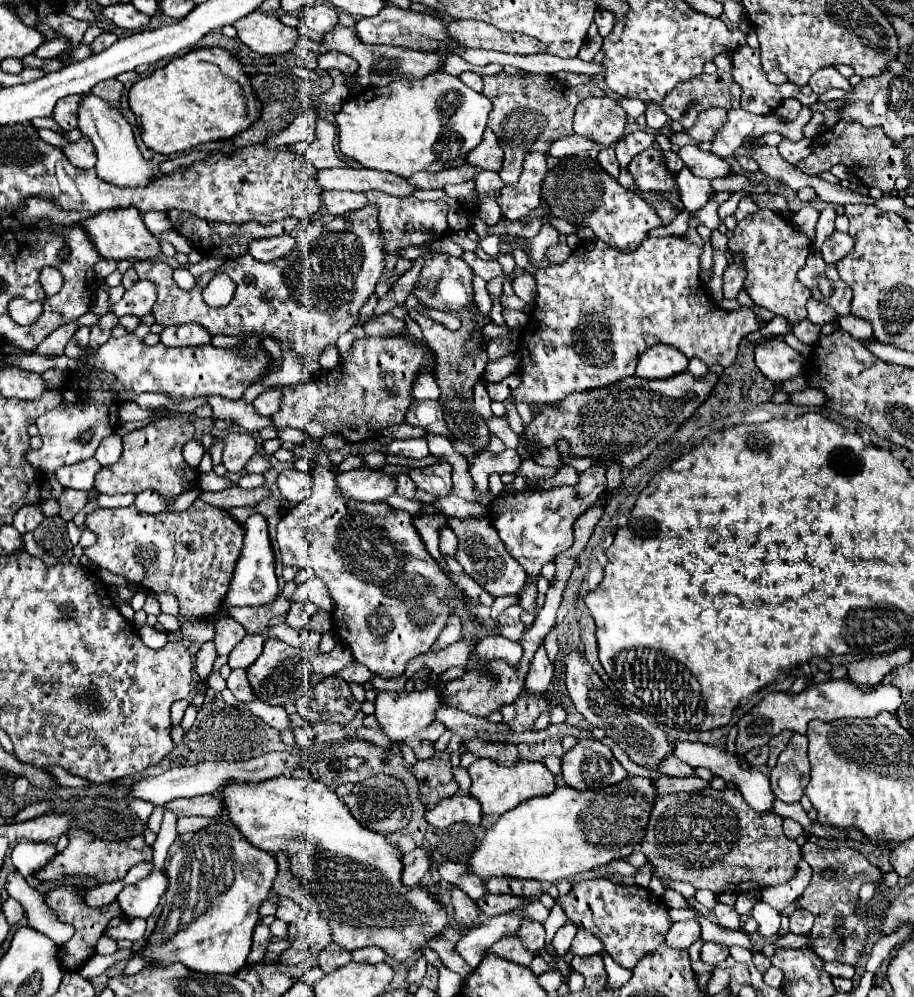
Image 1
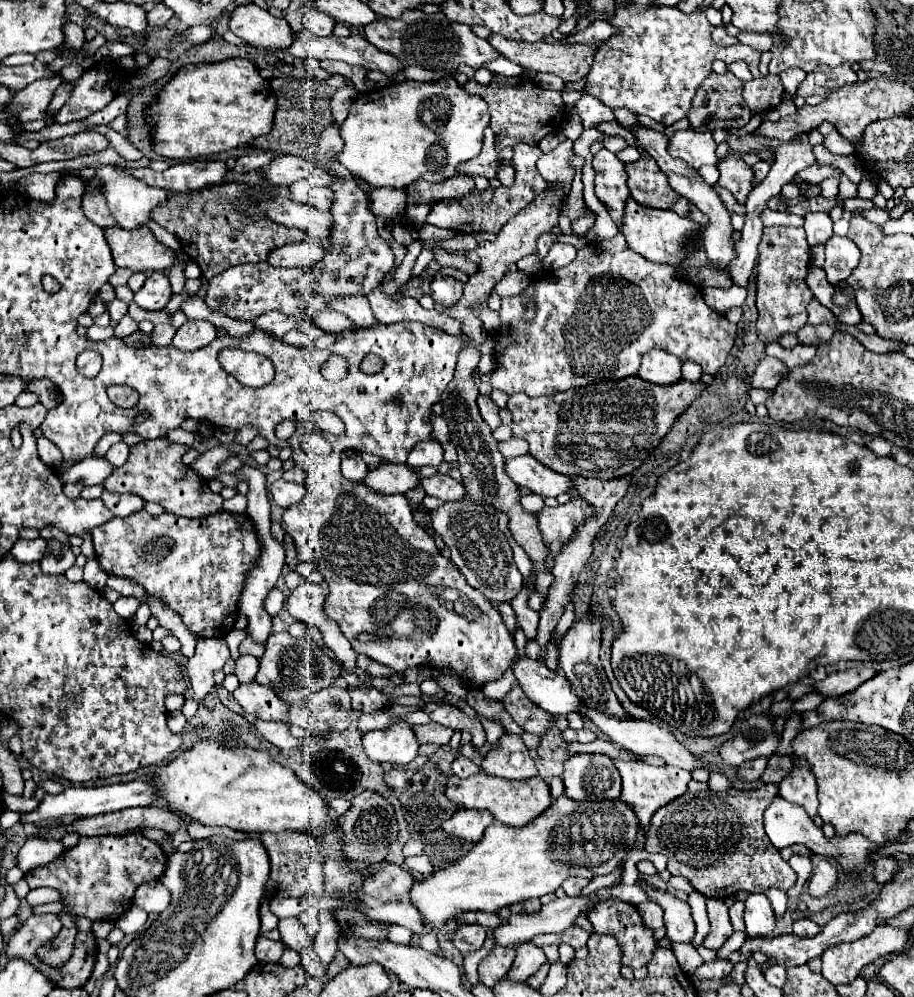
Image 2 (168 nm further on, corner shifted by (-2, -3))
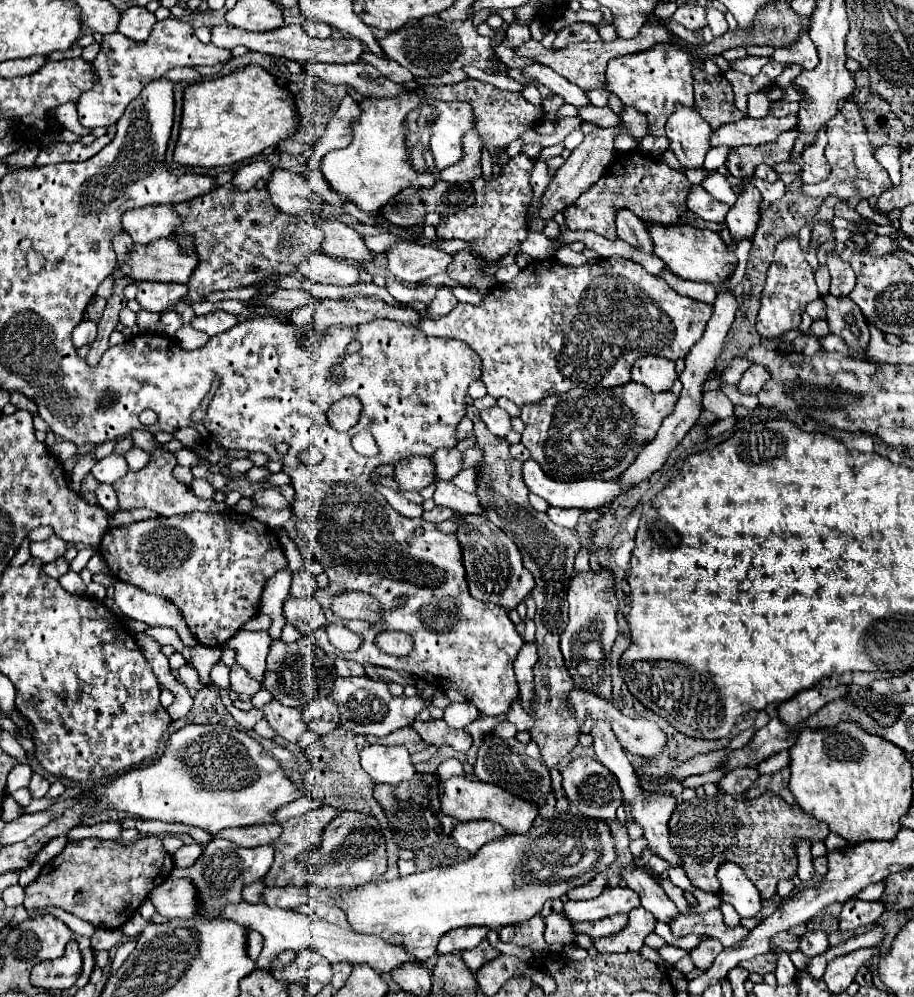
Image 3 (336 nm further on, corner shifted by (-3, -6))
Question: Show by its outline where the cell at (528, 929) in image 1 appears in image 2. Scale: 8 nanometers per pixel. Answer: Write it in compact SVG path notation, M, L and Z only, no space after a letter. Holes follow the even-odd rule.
M522 943L520 947L516 947L516 953L518 955L514 959L514 965L506 975L508 979L514 979L514 981L526 981L546 961L544 951L534 943Z

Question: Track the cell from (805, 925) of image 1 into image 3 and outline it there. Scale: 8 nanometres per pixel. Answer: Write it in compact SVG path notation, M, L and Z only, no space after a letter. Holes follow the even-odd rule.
M817 930L817 932L809 932L805 936L801 936L801 948L799 948L805 956L813 958L819 954L825 954L829 950L829 942L827 942L827 934Z

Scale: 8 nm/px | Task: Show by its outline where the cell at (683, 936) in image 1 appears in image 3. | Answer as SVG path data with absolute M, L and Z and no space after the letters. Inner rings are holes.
M641 868L621 870L621 880L625 882L627 888L631 888L639 894L641 906L647 912L655 914L655 918L659 922L669 924L679 914L677 906L667 898L667 894L663 894L657 880L653 880L645 870L641 870Z

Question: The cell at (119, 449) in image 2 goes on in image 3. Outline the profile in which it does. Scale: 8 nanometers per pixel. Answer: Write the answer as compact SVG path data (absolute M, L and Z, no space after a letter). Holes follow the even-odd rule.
M133 446L133 448L125 454L125 460L127 460L127 464L129 464L131 470L141 470L141 468L145 468L147 462L149 462L149 452Z

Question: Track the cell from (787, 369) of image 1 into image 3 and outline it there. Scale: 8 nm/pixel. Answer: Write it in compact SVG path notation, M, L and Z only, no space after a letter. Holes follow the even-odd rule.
M749 366L741 378L741 382L737 384L739 392L743 394L757 394L761 390L761 386L765 384L765 378L769 378L769 372L763 366Z

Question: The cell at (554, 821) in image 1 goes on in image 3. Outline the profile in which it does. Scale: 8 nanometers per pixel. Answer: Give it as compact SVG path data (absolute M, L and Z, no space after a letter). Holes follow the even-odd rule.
M567 812L533 826L527 834L509 834L509 838L501 838L501 842L483 846L477 854L461 864L431 868L405 878L381 880L371 882L369 886L351 888L349 892L337 896L337 908L345 912L353 932L375 934L393 946L403 946L415 960L425 962L437 954L437 942L445 932L461 926L501 928L507 924L521 924L539 914L547 900L561 898L573 886L581 886L595 878L595 874L607 870L615 858L613 838L603 820L595 822L593 818L579 818L577 814Z

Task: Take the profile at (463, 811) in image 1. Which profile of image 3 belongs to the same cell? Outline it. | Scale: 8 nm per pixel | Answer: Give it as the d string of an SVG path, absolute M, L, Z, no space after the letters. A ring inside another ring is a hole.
M465 822L465 824L457 824L451 834L463 850L475 854L481 846L505 838L507 830L503 830L495 822Z

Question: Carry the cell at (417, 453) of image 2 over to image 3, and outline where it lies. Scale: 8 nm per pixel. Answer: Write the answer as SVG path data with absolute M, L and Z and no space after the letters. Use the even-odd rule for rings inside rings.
M441 448L433 454L433 464L437 466L439 480L451 480L463 468L463 454L457 448Z

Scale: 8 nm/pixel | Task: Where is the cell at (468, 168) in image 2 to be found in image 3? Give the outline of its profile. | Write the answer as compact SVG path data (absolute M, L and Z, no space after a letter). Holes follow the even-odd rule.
M467 130L467 134L463 136L463 158L441 170L441 180L445 182L467 182L473 180L475 176L481 174L481 138L477 136L477 132Z

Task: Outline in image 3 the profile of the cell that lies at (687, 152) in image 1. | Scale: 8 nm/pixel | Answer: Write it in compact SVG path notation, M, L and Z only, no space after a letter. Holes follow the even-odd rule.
M683 104L675 106L675 112L669 116L665 126L665 134L671 140L669 148L675 152L675 156L685 168L703 166L703 158L711 148L711 132L713 130L709 122L699 114L699 110L695 106L689 108Z

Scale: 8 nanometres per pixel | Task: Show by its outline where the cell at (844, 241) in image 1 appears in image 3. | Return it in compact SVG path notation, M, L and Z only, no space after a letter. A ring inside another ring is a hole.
M831 254L827 258L827 268L831 272L831 294L833 296L849 296L849 292L855 288L855 272L853 268L843 262L837 254Z

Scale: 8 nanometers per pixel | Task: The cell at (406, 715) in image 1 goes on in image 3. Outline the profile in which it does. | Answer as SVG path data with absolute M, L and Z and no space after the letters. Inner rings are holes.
M367 746L361 750L361 766L375 784L397 786L415 776L415 766L405 746Z

